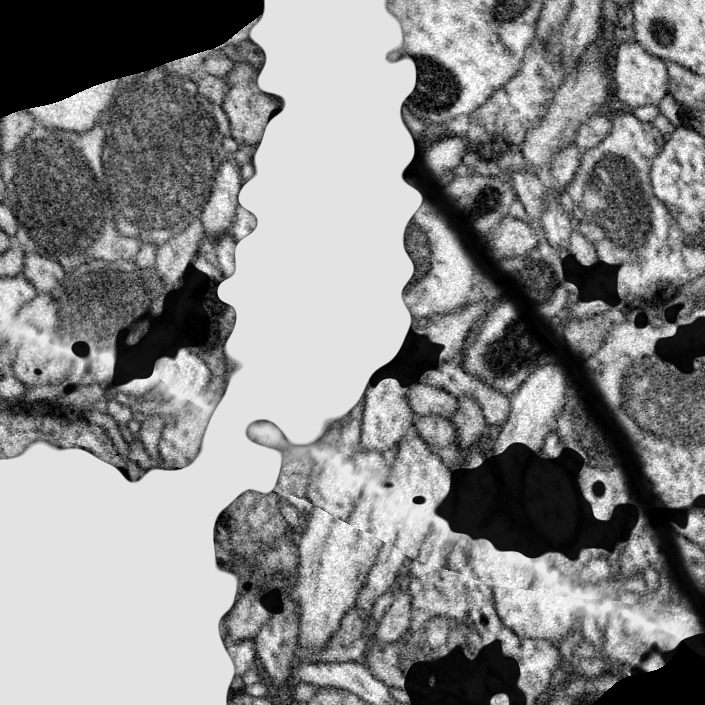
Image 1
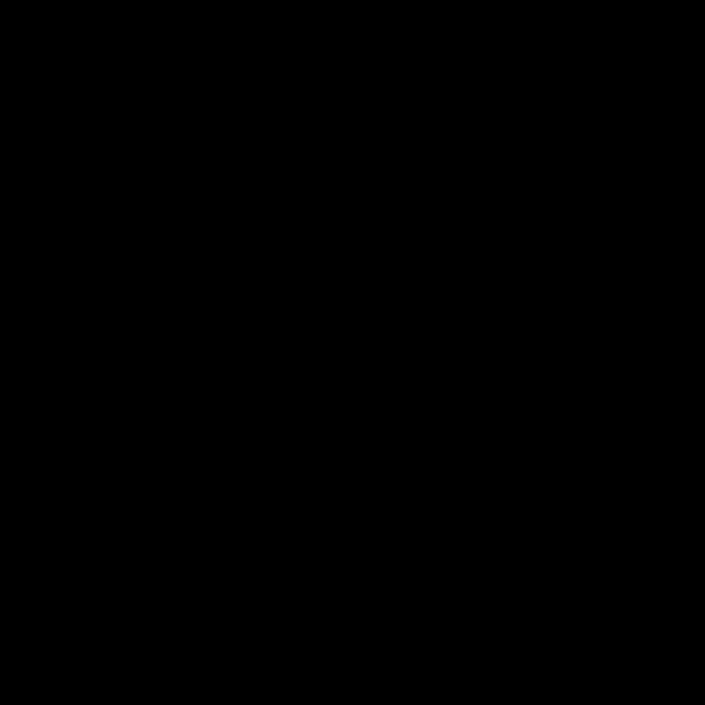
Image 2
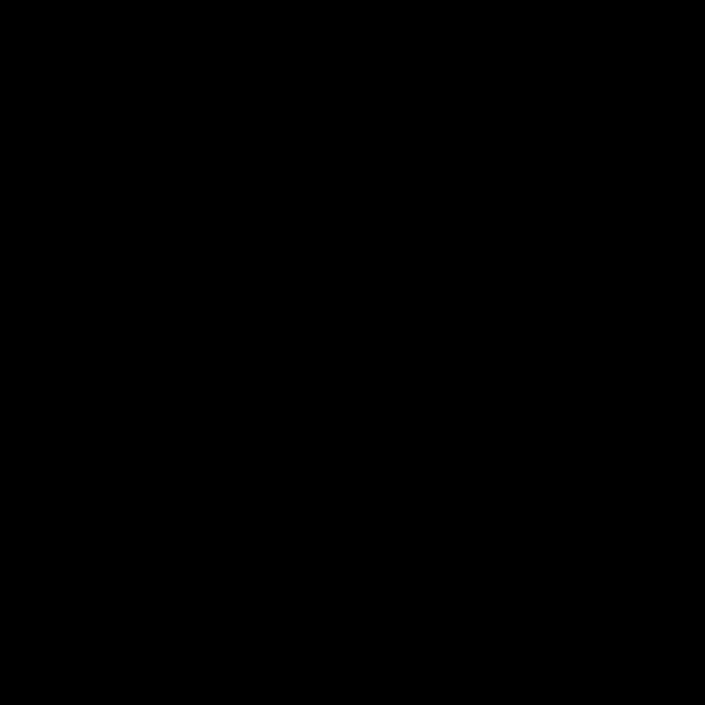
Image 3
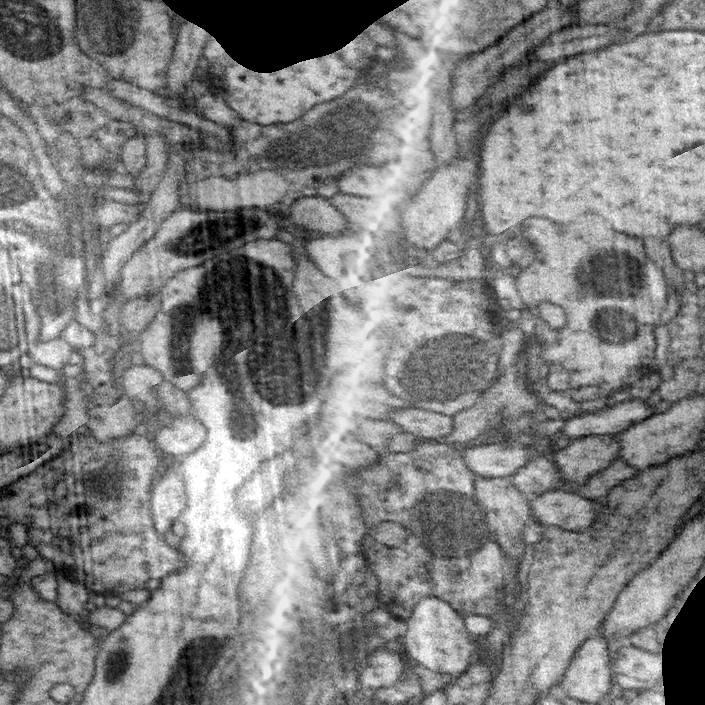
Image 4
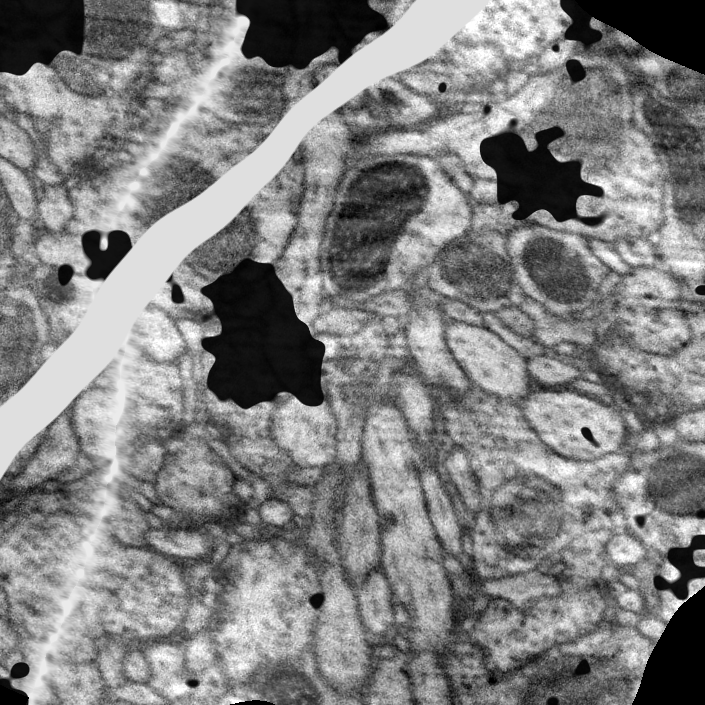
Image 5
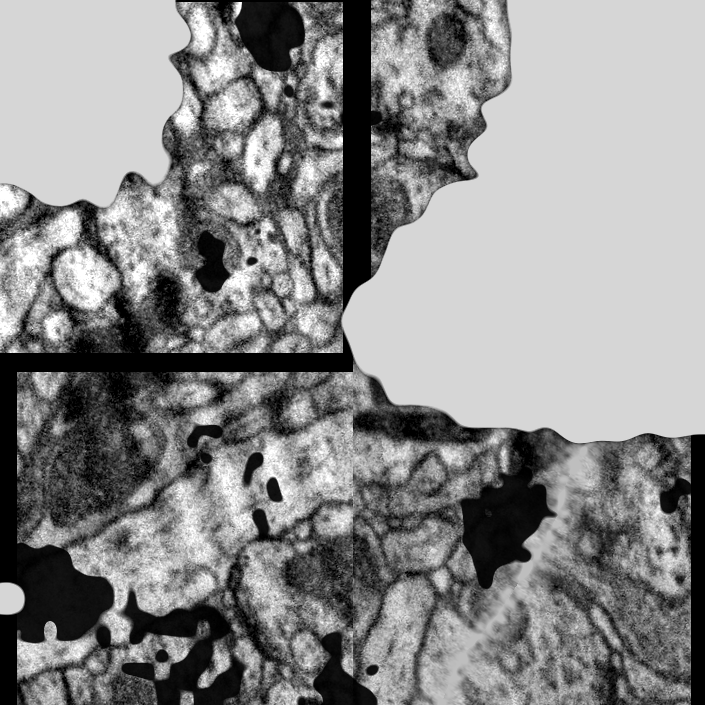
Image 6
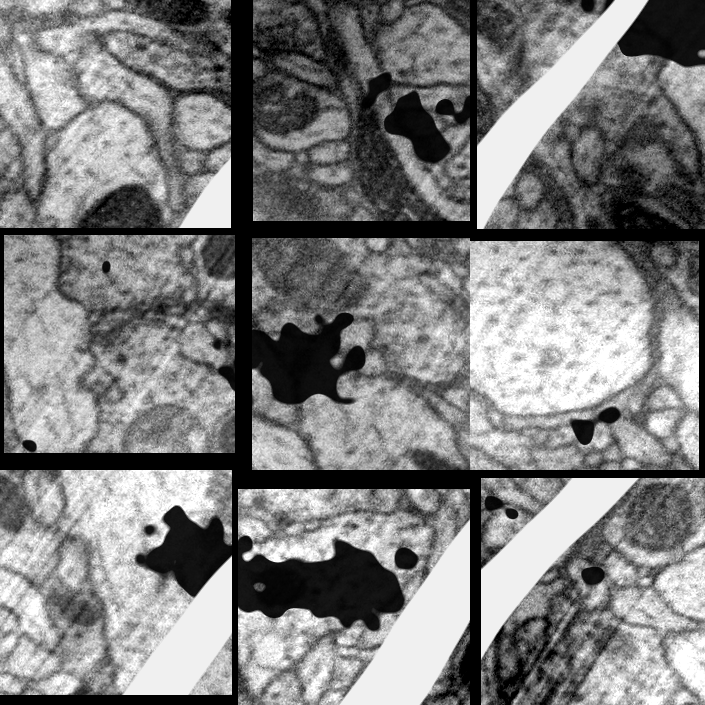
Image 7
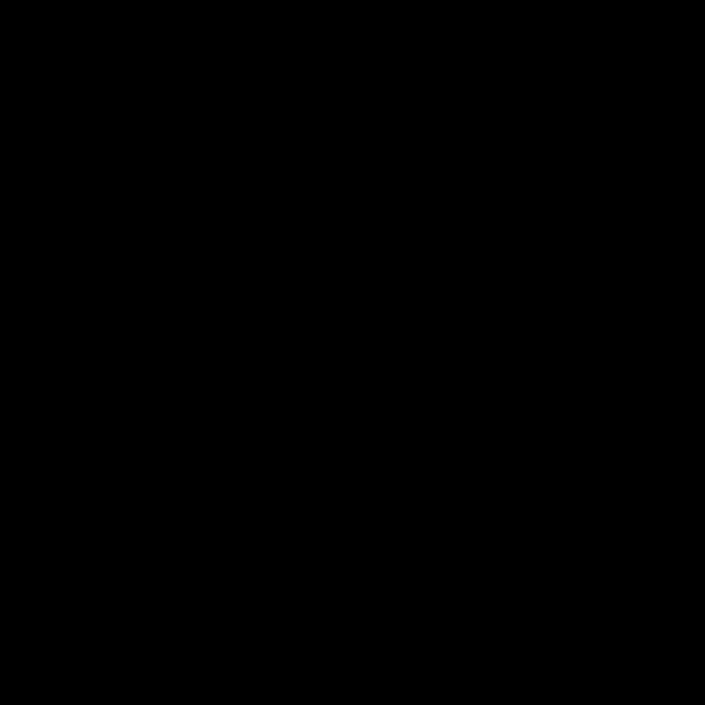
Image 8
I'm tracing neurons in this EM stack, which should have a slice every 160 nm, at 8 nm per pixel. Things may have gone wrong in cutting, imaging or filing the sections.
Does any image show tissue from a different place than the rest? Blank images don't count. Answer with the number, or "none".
none

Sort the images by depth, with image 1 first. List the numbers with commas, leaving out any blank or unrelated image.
1, 5, 4, 6, 7

